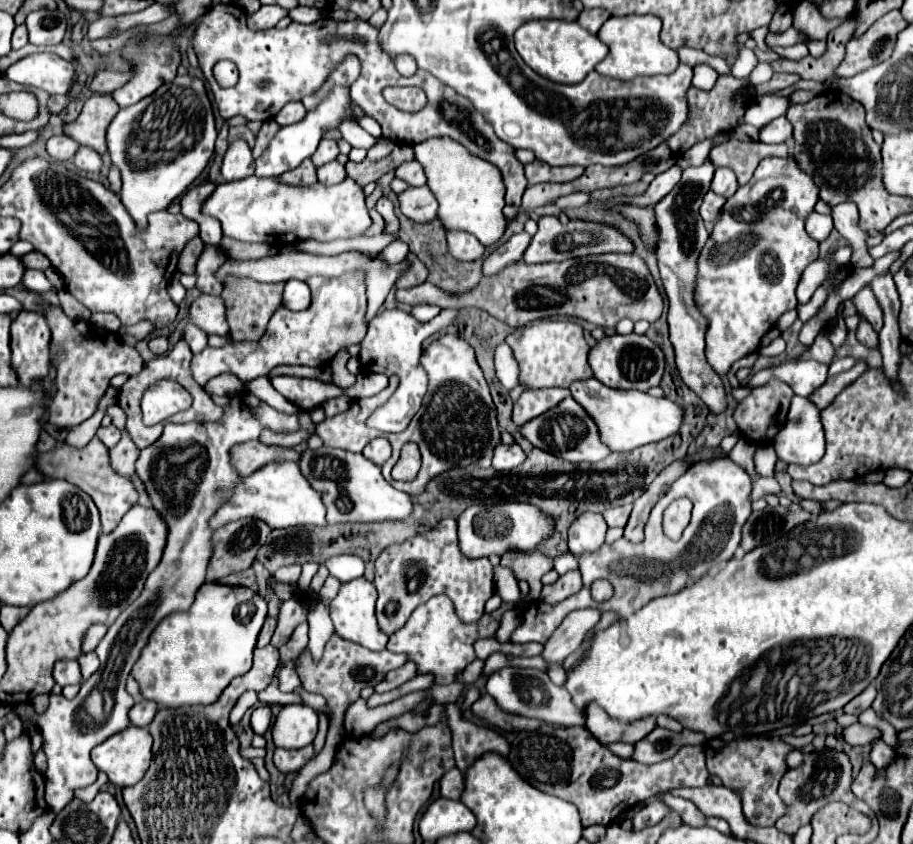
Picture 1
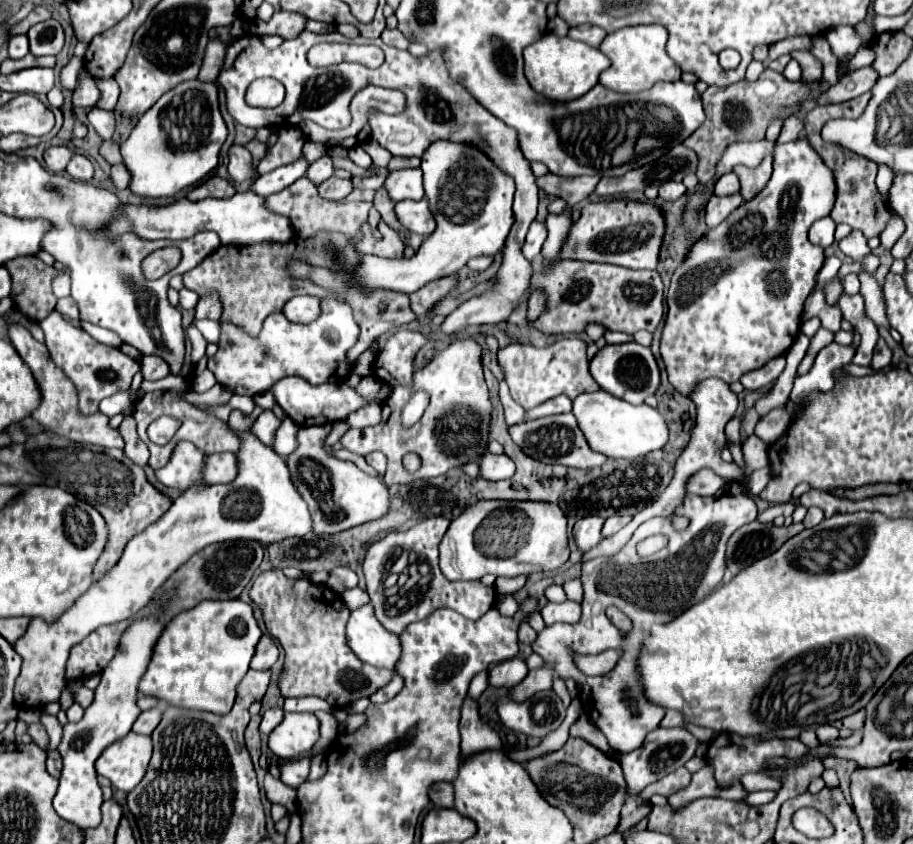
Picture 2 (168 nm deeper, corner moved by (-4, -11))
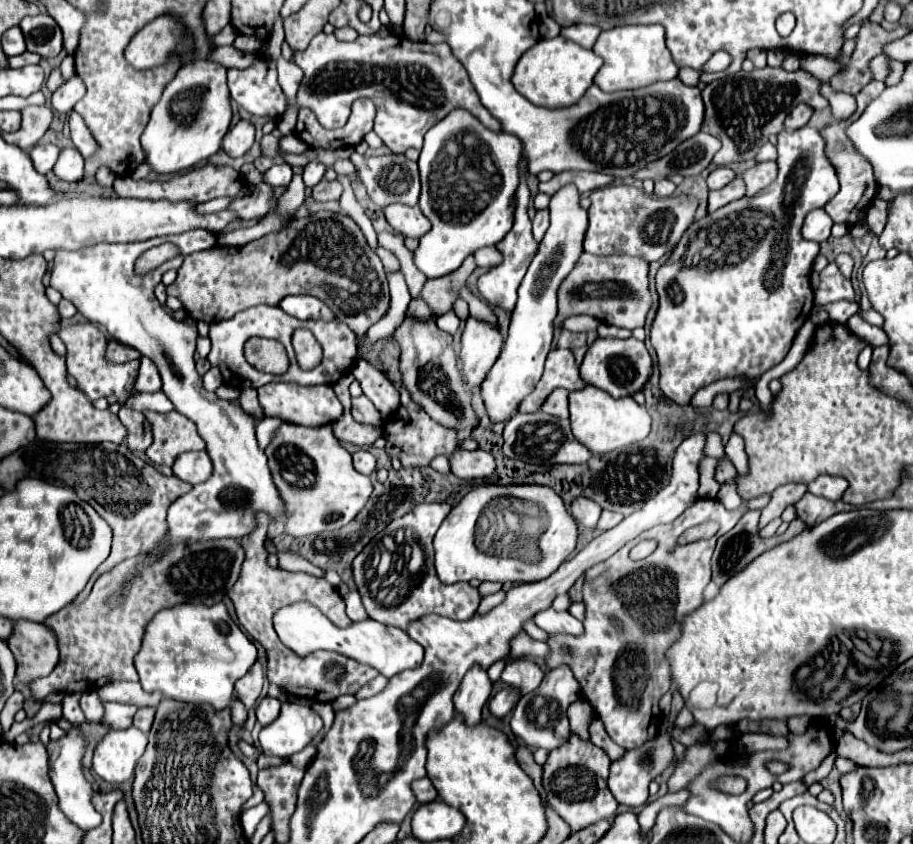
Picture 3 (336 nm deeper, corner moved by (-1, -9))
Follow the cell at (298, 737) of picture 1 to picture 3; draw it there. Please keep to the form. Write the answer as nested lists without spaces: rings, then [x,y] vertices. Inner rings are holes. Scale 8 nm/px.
[[[285,702],[279,718],[259,732],[261,750],[267,756],[289,758],[291,754],[301,752],[321,730],[321,726],[323,722],[311,706]]]

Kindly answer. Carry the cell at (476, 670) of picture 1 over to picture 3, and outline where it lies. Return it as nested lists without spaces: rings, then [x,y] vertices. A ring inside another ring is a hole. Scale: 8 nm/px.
[[[511,660],[507,662],[501,680],[513,688],[519,688],[523,694],[533,692],[543,680],[541,668],[531,660]]]

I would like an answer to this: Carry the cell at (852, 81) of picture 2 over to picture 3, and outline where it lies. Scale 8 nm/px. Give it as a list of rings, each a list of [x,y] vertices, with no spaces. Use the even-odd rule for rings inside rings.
[[[875,56],[871,60],[871,72],[873,72],[873,78],[875,80],[885,80],[885,74],[887,74],[887,56]]]

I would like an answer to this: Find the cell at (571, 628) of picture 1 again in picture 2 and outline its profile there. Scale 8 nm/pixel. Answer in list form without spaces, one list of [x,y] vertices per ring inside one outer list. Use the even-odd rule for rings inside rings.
[[[546,664],[544,668],[540,670],[530,670],[528,676],[510,690],[510,698],[514,702],[526,702],[528,698],[532,698],[536,692],[542,692],[542,690],[550,690],[552,688],[552,680],[554,680],[554,670],[550,664]]]

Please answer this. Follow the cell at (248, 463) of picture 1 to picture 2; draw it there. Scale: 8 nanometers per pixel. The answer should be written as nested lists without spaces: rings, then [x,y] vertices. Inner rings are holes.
[[[232,452],[210,454],[204,460],[202,476],[206,484],[228,484],[236,478],[236,456]]]

